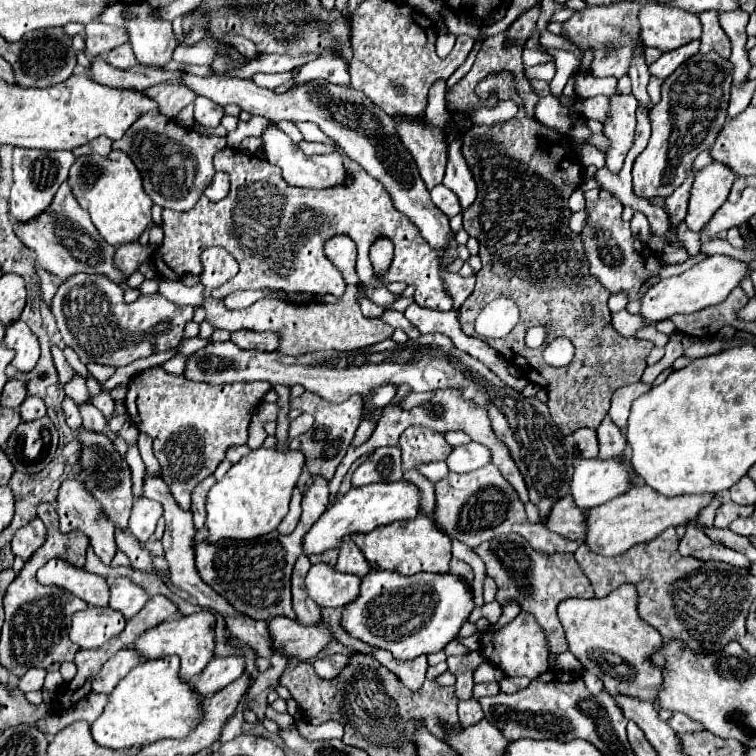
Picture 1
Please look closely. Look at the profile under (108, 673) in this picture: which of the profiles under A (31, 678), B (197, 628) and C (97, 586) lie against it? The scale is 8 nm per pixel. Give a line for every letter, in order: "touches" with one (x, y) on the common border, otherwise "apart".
A: apart
B: touches (139, 652)
C: apart

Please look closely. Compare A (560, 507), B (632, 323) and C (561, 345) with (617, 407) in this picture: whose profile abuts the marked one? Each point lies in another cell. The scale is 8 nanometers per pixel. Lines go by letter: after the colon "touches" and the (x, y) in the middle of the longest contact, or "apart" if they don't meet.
A: apart
B: apart
C: apart

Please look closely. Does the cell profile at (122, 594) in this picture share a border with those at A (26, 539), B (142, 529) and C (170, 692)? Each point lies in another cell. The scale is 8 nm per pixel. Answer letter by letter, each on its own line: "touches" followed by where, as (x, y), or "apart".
A: apart
B: apart
C: apart

